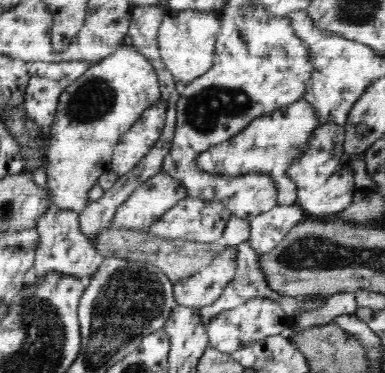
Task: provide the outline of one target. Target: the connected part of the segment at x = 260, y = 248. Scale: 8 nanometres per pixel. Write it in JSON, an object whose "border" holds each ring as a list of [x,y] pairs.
{"border":[[[298,203],[290,206],[277,205],[252,219],[248,245],[258,256],[263,255],[277,247],[294,225],[309,218]]]}

